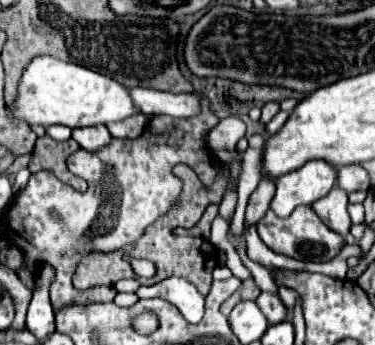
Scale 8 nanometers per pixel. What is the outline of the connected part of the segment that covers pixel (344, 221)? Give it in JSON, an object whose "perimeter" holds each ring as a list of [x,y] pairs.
{"perimeter":[[[333,188],[327,196],[313,204],[315,214],[327,224],[333,232],[347,236],[351,228],[351,218],[347,214],[347,194],[341,188]]]}

